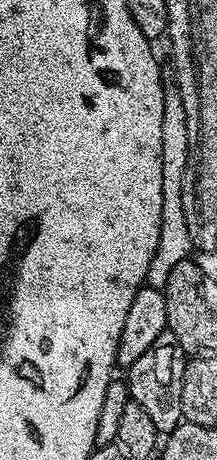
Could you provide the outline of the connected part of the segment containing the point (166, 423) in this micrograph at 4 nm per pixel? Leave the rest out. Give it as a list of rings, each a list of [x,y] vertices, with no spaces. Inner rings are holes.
[[[164,332],[136,363],[128,366],[128,384],[130,400],[140,403],[152,418],[153,425],[159,435],[168,435],[177,425],[183,424],[182,408],[180,407],[180,387],[184,387],[184,367],[188,355],[184,347],[180,347],[180,339],[170,332]]]

